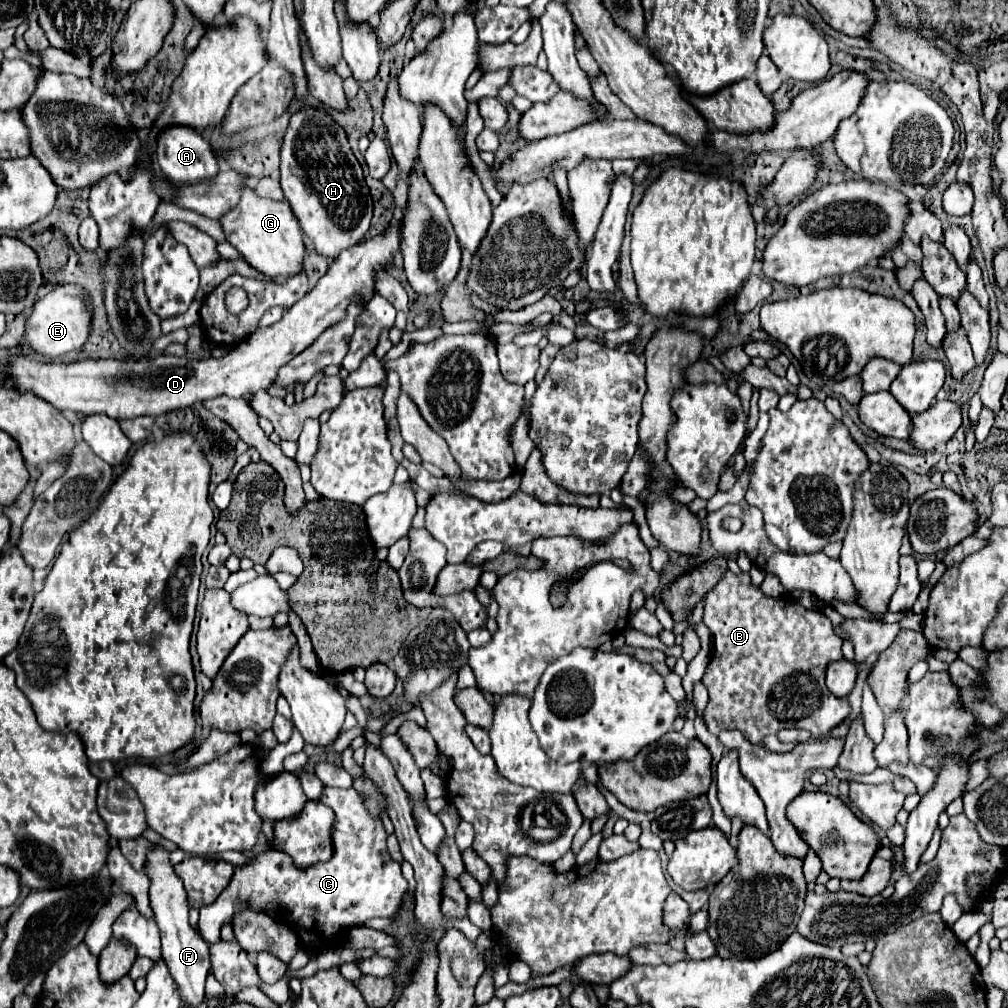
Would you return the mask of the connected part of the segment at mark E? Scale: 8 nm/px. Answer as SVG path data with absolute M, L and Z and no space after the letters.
M57 285L49 295L41 297L33 305L31 315L27 317L25 337L37 353L55 359L83 347L91 331L91 321L93 313L91 305L87 307L87 293L83 293L77 285Z

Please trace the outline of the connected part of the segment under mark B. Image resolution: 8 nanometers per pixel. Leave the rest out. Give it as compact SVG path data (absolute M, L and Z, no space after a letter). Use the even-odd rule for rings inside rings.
M727 573L705 597L703 623L713 635L715 651L707 665L701 683L709 691L709 703L703 709L705 723L713 735L723 729L739 729L747 741L763 743L767 735L777 735L781 729L807 729L813 737L827 735L851 711L849 701L835 697L825 685L825 669L829 663L839 661L843 641L833 633L831 621L821 611L811 611L795 599L767 597L759 587L751 585L749 573Z

